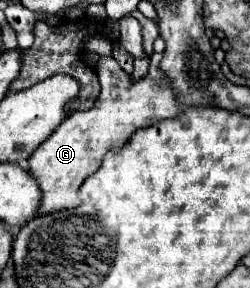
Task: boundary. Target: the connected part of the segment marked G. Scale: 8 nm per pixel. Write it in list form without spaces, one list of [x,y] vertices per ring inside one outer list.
[[[160,53],[150,55],[150,71],[136,83],[130,83],[130,75],[112,57],[100,57],[96,73],[100,77],[102,93],[90,111],[78,111],[66,117],[60,127],[32,153],[28,159],[28,171],[36,177],[42,199],[36,215],[48,215],[62,209],[74,209],[80,205],[78,189],[86,177],[90,177],[98,167],[108,149],[120,147],[126,139],[140,127],[150,127],[156,121],[172,119],[182,113],[168,79],[160,71]]]

